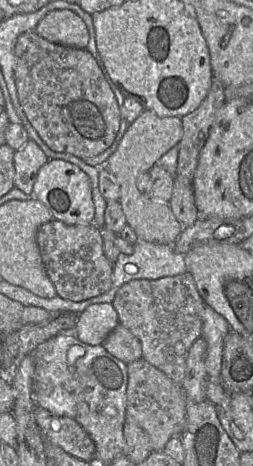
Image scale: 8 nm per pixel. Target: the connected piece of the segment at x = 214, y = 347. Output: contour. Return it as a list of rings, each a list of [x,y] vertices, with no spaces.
[[[207,304],[202,312],[202,322],[201,337],[207,343],[206,372],[210,381],[220,384],[224,339],[230,331],[230,326],[222,315]]]

